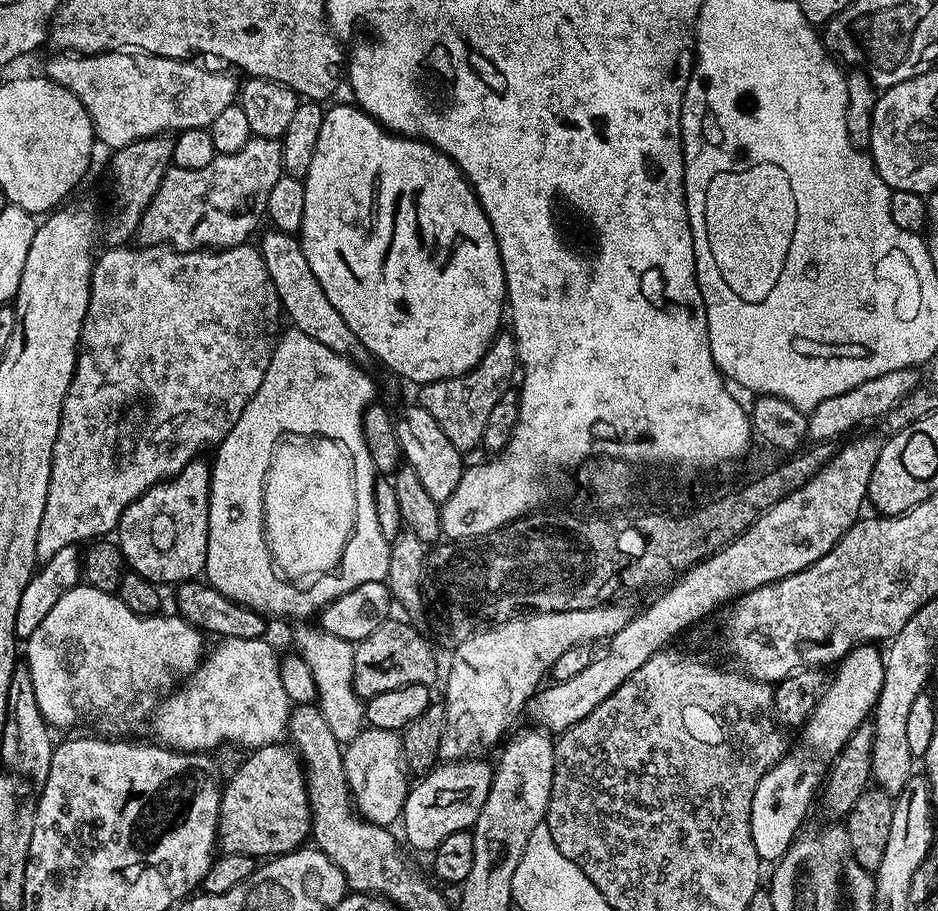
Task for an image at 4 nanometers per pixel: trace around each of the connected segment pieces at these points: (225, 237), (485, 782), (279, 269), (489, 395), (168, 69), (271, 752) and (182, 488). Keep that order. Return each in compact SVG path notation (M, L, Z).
M253 136L251 140L246 142L246 146L242 146L242 150L238 150L234 154L226 154L225 156L218 154L212 159L210 166L202 166L202 170L182 170L181 168L169 167L168 173L162 178L162 184L158 186L158 192L154 194L154 198L150 202L150 206L146 206L146 214L142 214L142 222L138 233L139 243L144 246L171 246L177 248L179 252L219 250L222 248L236 248L239 244L247 244L250 240L248 235L260 224L260 216L262 220L262 217L267 213L270 186L274 186L274 182L278 182L278 178L282 175L284 175L284 167L282 166L280 140L271 140L261 136Z
M469 758L467 760L453 760L451 762L441 763L439 766L432 769L431 772L427 773L423 778L417 779L420 780L411 785L408 790L408 797L404 803L404 815L402 817L402 825L404 824L404 836L403 839L406 841L408 839L408 844L412 848L417 848L420 852L425 852L425 854L431 853L437 846L442 842L442 838L450 838L450 834L455 832L467 832L471 829L472 825L476 823L478 814L482 810L482 802L486 802L486 794L490 794L490 786L492 785L492 774L494 768L491 763L487 764L484 761L484 758Z
M268 230L268 233L258 241L262 258L266 262L266 270L270 274L270 282L274 282L274 290L280 299L280 306L285 317L288 316L291 327L298 329L302 334L314 338L314 342L322 342L330 350L347 356L357 362L369 359L369 352L364 349L362 342L346 326L346 318L334 310L330 298L326 298L326 290L314 278L310 270L310 262L306 262L306 254L302 250L299 239L291 232Z
M508 334L497 335L483 358L466 374L419 385L419 407L424 408L426 414L430 414L434 422L438 422L438 426L442 426L446 438L450 438L450 442L458 446L461 454L468 454L471 448L481 447L482 429L486 427L488 415L498 398L502 398L502 394L506 394L513 387L517 372L515 339Z
M139 50L98 52L95 56L52 55L56 56L49 58L48 65L42 69L43 75L58 86L70 90L70 94L74 94L74 98L78 98L78 102L86 106L95 139L99 143L101 140L108 150L130 146L130 142L138 142L142 138L185 132L191 128L207 128L214 122L214 118L218 118L221 110L226 110L226 106L235 104L238 100L238 80L224 72L199 68L192 60L149 56Z
M284 742L268 744L245 756L248 757L237 766L228 784L226 780L220 794L219 847L224 852L257 858L295 852L309 839L312 830L308 780L299 756Z
M197 458L177 476L161 480L126 506L120 519L118 543L120 553L131 571L142 574L142 578L157 586L179 586L185 580L195 580L203 573L208 545L211 481L209 461Z

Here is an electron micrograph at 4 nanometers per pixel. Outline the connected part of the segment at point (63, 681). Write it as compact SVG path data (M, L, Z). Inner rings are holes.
M77 586L66 594L62 594L62 598L58 598L58 602L51 608L50 614L46 614L46 618L42 618L42 626L38 626L38 630L34 630L34 634L30 634L26 638L26 644L28 644L26 663L30 670L30 678L34 681L34 698L38 698L38 710L42 710L44 721L56 730L72 728L75 724L97 724L100 728L128 728L131 724L142 723L143 720L145 723L159 708L162 700L196 673L196 669L200 667L206 655L205 633L194 625L187 624L178 614L164 615L139 616L134 614L134 610L130 610L130 606L122 603L119 595L103 592L97 588Z

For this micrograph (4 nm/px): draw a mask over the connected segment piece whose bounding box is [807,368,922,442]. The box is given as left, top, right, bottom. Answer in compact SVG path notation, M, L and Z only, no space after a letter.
M903 368L902 370L890 370L890 374L882 374L878 378L870 378L870 382L862 382L862 386L854 386L854 390L846 390L846 394L834 394L834 398L826 398L826 402L818 402L818 406L816 407L816 409L810 413L807 413L809 437L811 437L811 439L816 442L836 442L839 441L841 438L847 437L849 434L855 433L857 431L857 429L855 430L855 428L858 427L859 424L863 422L863 420L876 420L879 418L879 416L880 419L887 417L889 410L892 409L894 405L898 403L898 401L900 401L902 398L906 398L906 394L910 394L916 388L921 387L922 376L920 380L920 376L918 373L919 371L917 371L916 368Z

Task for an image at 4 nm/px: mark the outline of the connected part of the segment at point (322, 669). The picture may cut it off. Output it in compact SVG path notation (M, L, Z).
M319 626L304 628L296 636L298 654L310 666L316 683L316 700L320 713L330 725L334 738L338 738L341 746L346 746L362 730L365 723L365 701L352 689L354 682L354 654L353 641L343 640L334 634L324 631Z

